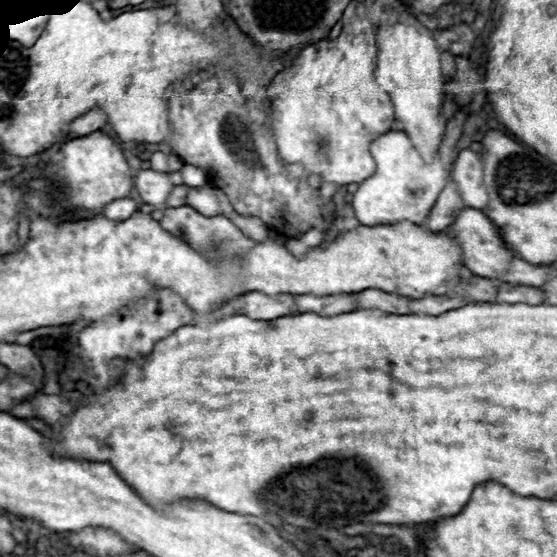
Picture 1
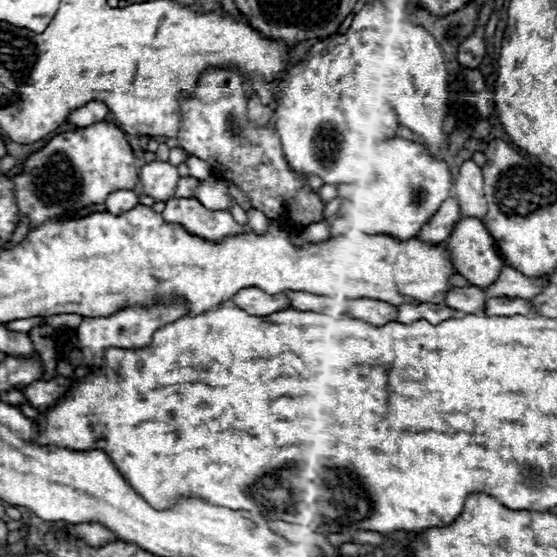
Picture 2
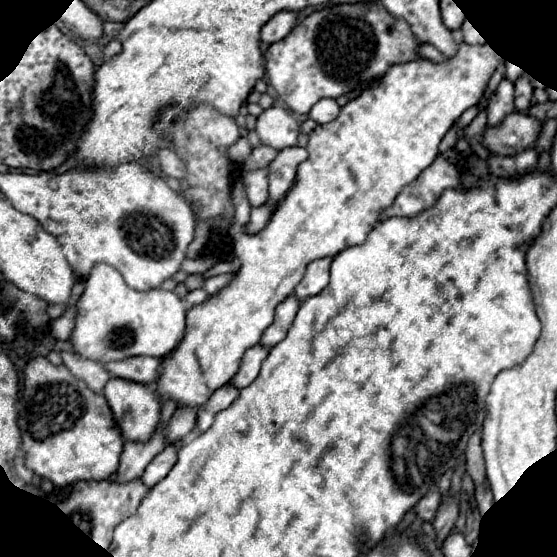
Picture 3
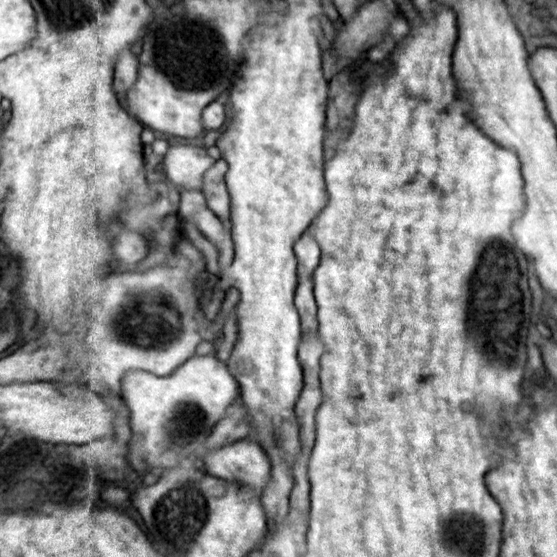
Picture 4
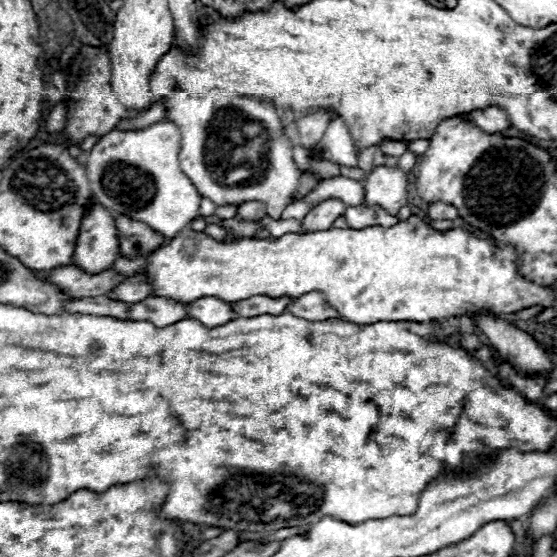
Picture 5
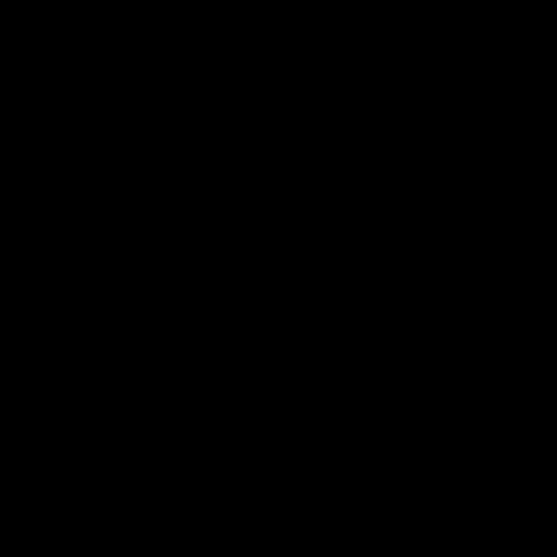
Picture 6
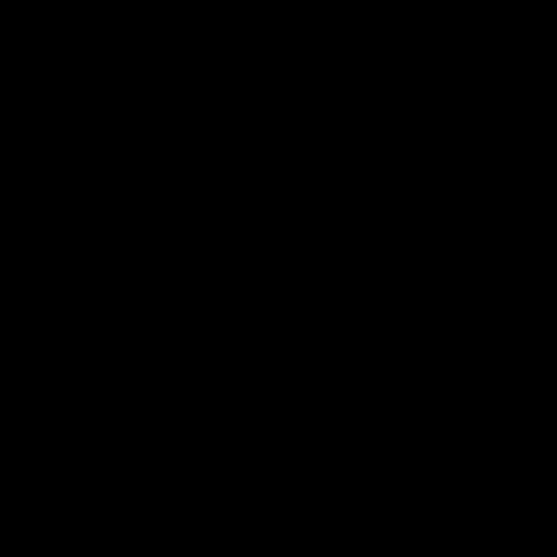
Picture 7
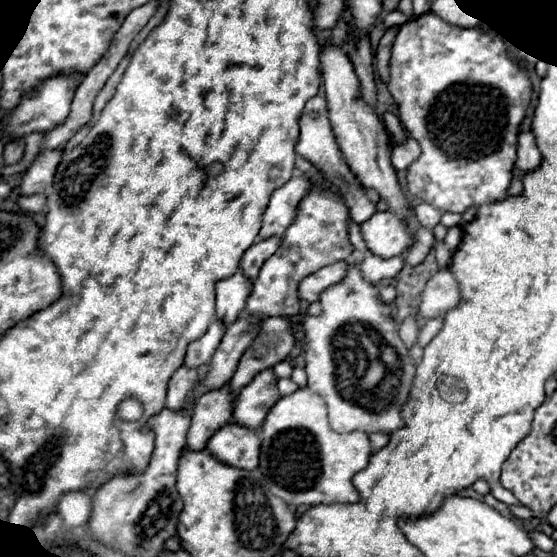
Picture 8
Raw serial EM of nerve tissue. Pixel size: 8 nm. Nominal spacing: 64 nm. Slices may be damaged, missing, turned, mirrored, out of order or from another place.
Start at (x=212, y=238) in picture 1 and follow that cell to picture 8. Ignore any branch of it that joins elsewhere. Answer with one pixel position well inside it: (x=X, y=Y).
(x=316, y=142)

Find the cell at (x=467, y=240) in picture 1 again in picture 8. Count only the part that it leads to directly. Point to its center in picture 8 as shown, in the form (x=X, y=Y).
(x=237, y=446)

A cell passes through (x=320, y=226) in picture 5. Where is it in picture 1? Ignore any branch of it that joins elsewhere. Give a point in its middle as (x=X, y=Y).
(x=202, y=199)

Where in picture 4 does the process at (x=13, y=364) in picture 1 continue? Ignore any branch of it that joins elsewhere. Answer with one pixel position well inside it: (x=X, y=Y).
(x=347, y=1)

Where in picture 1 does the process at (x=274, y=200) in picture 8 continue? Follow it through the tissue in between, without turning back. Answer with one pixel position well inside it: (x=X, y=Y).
(x=259, y=306)

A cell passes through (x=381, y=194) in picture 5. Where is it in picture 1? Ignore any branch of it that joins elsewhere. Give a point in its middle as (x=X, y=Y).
(x=152, y=188)

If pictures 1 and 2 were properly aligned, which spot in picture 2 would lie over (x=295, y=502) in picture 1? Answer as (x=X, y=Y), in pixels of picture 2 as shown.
(x=290, y=498)

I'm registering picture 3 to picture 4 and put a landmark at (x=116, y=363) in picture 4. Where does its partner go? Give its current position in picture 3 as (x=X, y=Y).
(x=99, y=246)

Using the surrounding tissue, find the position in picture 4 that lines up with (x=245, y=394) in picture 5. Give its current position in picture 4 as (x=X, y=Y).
(x=393, y=314)

